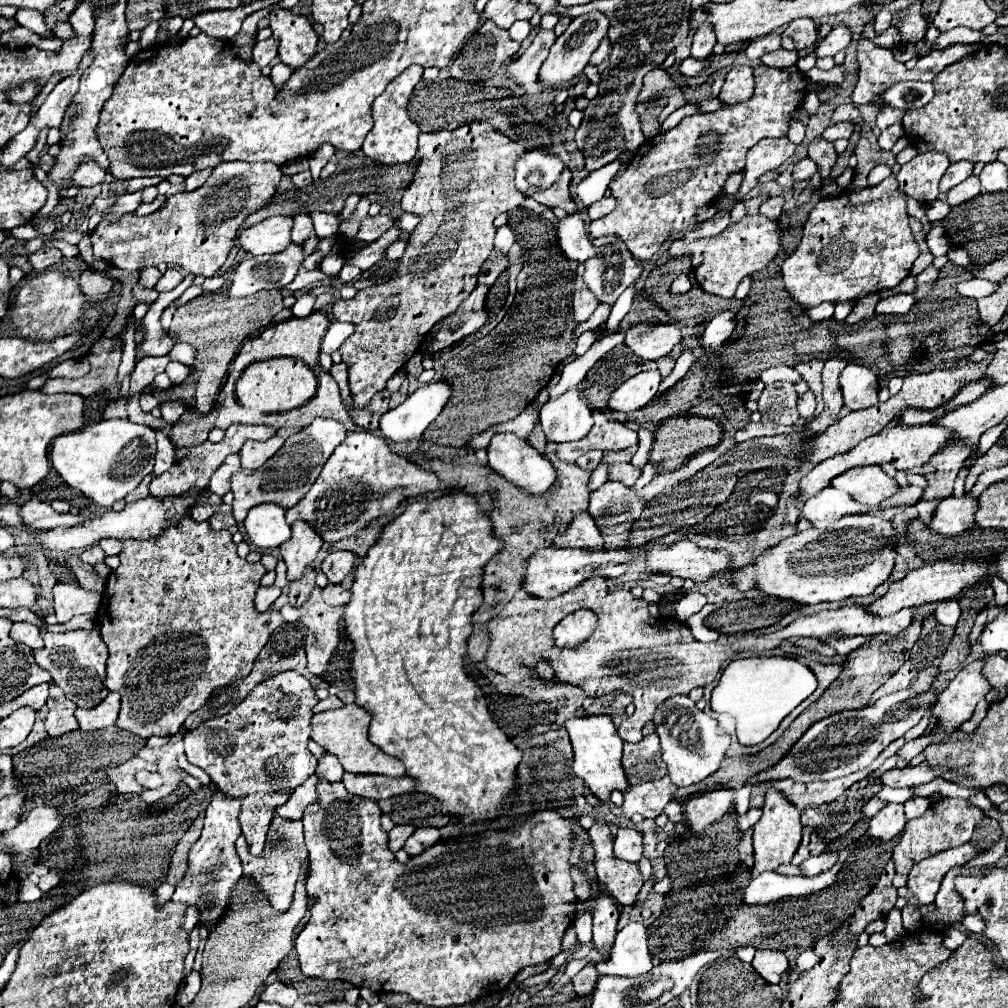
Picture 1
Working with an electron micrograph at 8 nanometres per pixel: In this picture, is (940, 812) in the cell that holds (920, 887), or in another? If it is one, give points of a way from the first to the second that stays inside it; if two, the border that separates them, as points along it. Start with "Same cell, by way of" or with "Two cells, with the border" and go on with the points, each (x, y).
Two cells, with the border (907, 875), (909, 875), (912, 868), (920, 860), (955, 848), (956, 846), (964, 845), (970, 841)

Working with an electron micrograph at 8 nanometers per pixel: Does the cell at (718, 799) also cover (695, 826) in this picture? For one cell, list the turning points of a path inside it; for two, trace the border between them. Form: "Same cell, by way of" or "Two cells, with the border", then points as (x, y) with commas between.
Same cell, by way of (710, 815)

